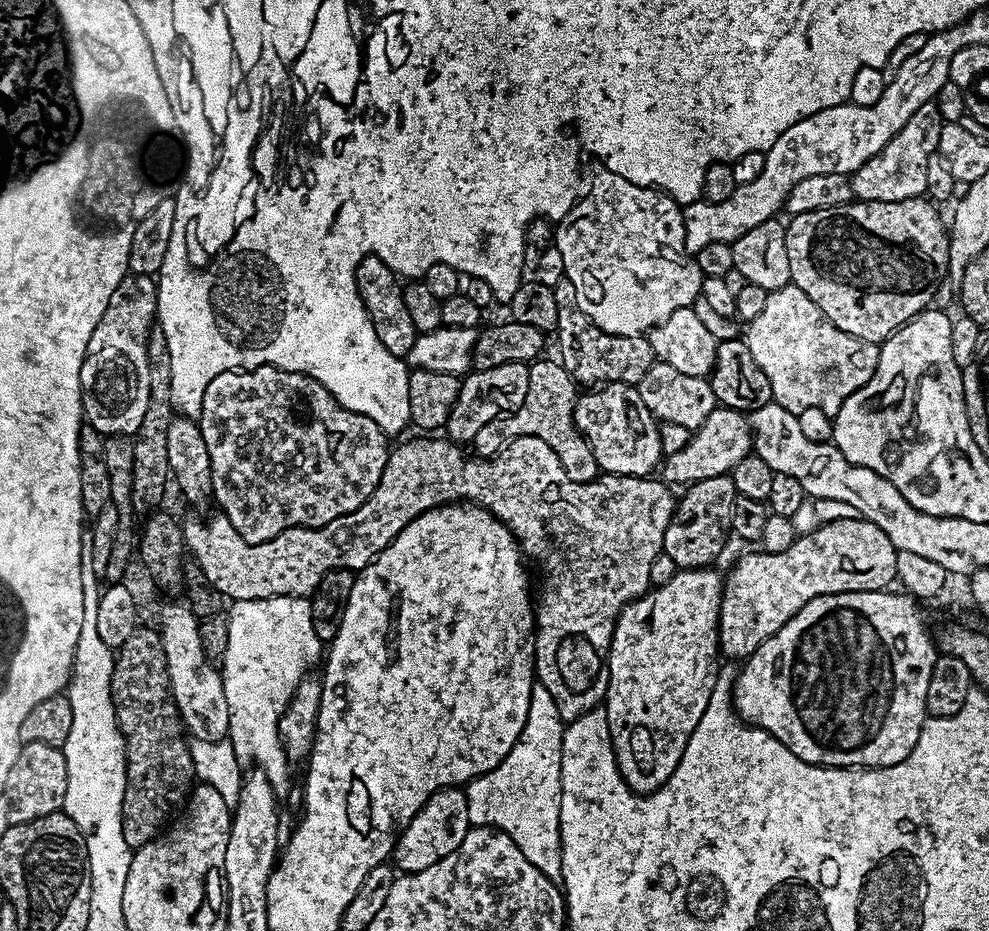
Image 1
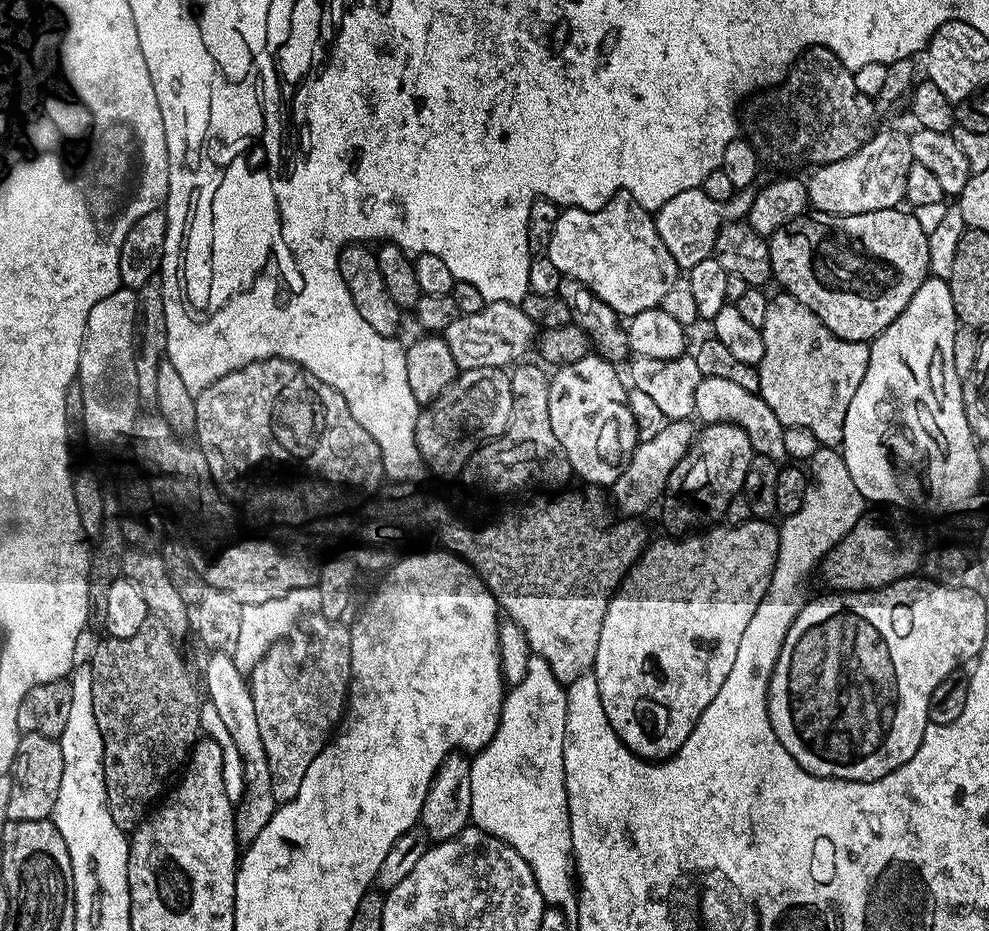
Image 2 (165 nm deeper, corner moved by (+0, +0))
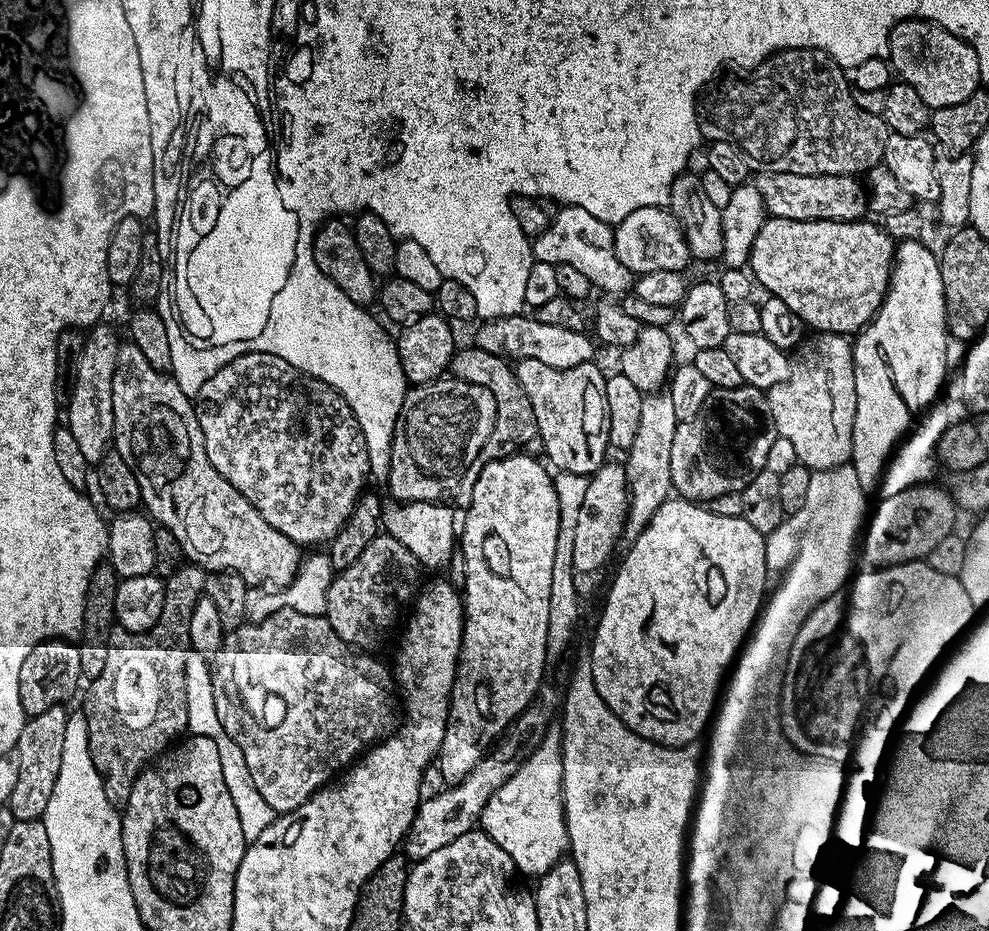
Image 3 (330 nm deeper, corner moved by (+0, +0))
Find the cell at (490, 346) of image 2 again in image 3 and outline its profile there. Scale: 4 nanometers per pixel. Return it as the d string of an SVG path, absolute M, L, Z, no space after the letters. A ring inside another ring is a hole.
M530 314L486 320L479 326L481 328L476 332L475 347L495 356L511 358L513 361L543 362L546 366L554 366L561 372L589 363L595 357L592 355L595 354L597 345L587 331L575 332L574 330L562 330L562 326L545 326L543 322L538 322Z

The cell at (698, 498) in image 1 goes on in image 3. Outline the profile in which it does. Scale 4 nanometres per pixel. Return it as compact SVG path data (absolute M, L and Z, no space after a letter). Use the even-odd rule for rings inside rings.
M746 383L737 388L713 388L700 412L689 420L679 421L674 430L674 444L670 446L672 492L685 500L707 502L718 498L718 494L742 491L752 476L764 469L773 435L765 389Z

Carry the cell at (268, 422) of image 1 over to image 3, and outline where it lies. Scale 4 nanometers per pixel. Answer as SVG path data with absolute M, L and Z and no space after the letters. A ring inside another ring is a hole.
M247 352L244 356L234 358L234 362L222 366L222 370L218 370L218 374L214 374L206 381L194 407L198 422L202 426L202 438L206 446L206 454L210 458L214 470L218 470L218 474L222 474L222 478L226 478L226 482L230 482L230 486L239 490L255 506L258 514L262 514L262 518L266 518L266 522L274 530L278 530L286 538L290 538L301 546L320 543L323 545L325 542L331 541L337 530L346 522L346 518L354 510L357 500L365 491L366 485L364 483L370 480L368 451L366 450L366 442L362 438L362 430L358 426L350 406L340 397L340 393L336 392L326 382L316 380L313 376L307 376L304 372L299 372L294 366L290 366L290 362L286 362L274 354Z

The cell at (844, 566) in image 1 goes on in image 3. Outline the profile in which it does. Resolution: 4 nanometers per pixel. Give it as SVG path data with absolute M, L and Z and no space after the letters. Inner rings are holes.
M935 483L916 484L913 488L902 490L893 496L883 497L876 509L871 509L870 519L862 532L862 556L869 560L869 565L877 569L899 568L902 564L914 564L927 561L935 551L953 539L952 531L956 528L958 505L951 491L943 492L935 488Z

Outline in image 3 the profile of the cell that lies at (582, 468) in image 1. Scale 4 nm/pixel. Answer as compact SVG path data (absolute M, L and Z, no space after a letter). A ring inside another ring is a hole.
M475 346L461 347L452 358L450 372L455 379L486 386L486 390L494 394L496 407L494 426L490 430L490 438L486 438L480 453L476 455L477 465L483 466L492 460L501 460L504 456L519 453L524 450L520 448L526 447L531 440L535 441L539 437L540 431L538 422L534 418L534 406L530 406L530 398L526 398L526 390L522 390L513 365L505 357L495 356Z

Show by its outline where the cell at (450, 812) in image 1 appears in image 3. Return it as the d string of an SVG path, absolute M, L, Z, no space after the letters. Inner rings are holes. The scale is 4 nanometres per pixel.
M523 455L504 456L501 460L492 460L479 469L476 481L472 484L472 497L468 500L468 513L464 516L464 525L458 528L458 556L464 559L464 588L462 603L464 606L464 633L460 639L460 656L456 662L456 677L452 683L452 694L448 697L448 719L444 721L442 746L438 753L440 776L445 785L451 786L464 780L470 770L484 756L486 749L508 728L517 716L533 703L536 691L540 688L540 678L544 672L542 659L548 656L548 577L554 570L554 558L558 541L556 541L556 488L548 484L547 467L540 468L536 460L523 460Z

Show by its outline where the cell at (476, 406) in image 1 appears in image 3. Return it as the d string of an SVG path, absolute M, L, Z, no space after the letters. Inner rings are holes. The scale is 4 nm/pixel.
M455 378L433 380L431 384L418 384L409 387L404 393L402 410L394 426L394 438L390 450L390 466L386 483L392 491L392 500L396 502L440 502L444 495L460 480L467 464L476 464L476 455L490 438L490 430L494 426L496 407L494 394L486 390L486 386L478 386L474 382L466 382Z

